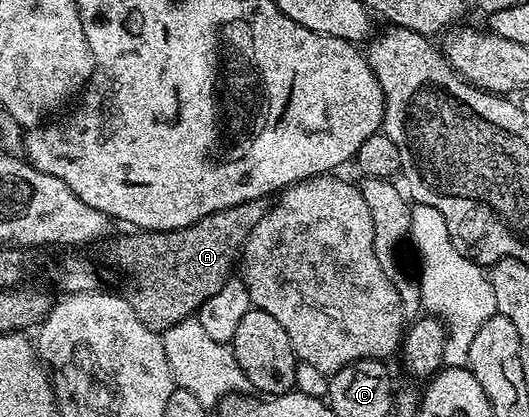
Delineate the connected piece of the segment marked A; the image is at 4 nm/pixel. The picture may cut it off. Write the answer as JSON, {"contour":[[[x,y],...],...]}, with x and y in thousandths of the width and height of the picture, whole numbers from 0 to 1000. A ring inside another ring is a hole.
{"contour":[[[503,475],[471,480],[393,513],[363,542],[316,556],[246,552],[240,566],[217,564],[216,633],[238,669],[234,707],[257,743],[257,763],[306,801],[333,772],[365,760],[376,734],[444,659],[469,561],[484,552],[484,532],[510,492]]]}

